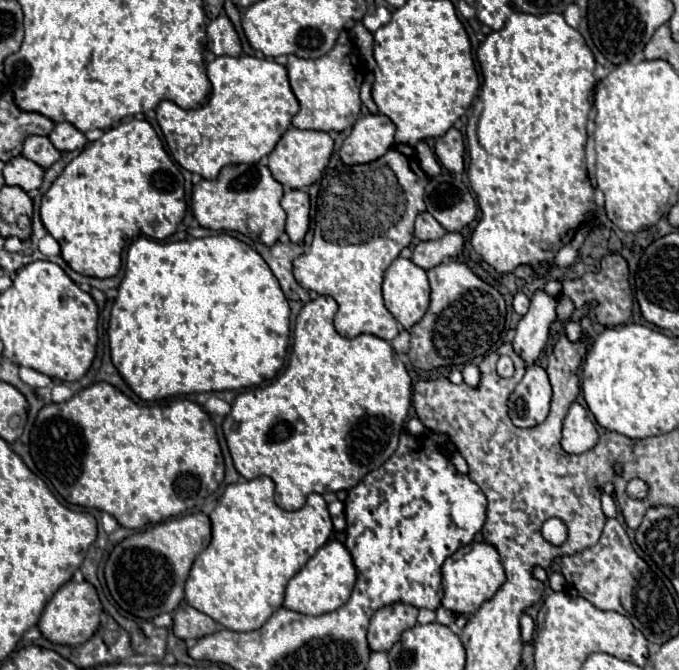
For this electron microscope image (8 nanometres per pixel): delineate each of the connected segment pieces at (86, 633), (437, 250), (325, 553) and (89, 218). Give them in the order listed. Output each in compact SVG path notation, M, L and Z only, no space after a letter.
M66 582L52 600L44 606L42 616L38 620L38 628L44 638L48 638L52 644L64 644L64 646L78 646L90 640L90 636L96 632L100 624L102 604L98 600L98 594L92 584L88 582Z
M446 234L438 240L430 240L430 242L420 242L414 250L412 250L412 262L424 270L434 268L436 264L448 260L448 258L456 258L464 248L464 238L460 234Z
M332 540L332 542L324 544L306 562L306 566L288 582L284 608L300 612L300 614L310 614L310 616L320 616L320 614L332 612L348 602L354 582L356 582L356 568L352 564L348 550L338 540Z
M126 120L126 122L120 122L118 126L110 128L104 132L104 136L96 142L90 142L66 168L64 172L52 182L50 190L44 194L42 198L42 204L40 204L40 218L42 218L42 224L44 228L48 230L50 236L54 236L62 248L62 258L64 262L78 274L84 274L84 276L94 276L94 278L110 278L110 276L116 276L118 270L120 270L120 258L122 258L122 250L126 246L126 240L130 238L136 238L136 236L146 236L146 238L154 238L154 240L164 240L168 238L170 234L174 234L176 226L180 224L180 220L184 218L186 214L186 198L184 198L184 178L182 178L182 172L180 168L170 160L170 156L166 154L160 138L156 136L154 128L146 122L146 120Z

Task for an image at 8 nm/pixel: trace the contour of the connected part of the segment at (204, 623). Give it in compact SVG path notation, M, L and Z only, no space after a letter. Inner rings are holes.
M184 600L172 612L172 620L174 620L174 634L180 640L198 640L198 638L214 634L218 630L218 624L210 616L192 608Z

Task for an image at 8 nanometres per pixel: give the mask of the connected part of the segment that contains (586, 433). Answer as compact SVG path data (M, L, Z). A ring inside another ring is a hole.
M574 402L568 410L568 416L564 420L564 430L562 430L562 448L568 454L584 454L592 450L598 442L598 432L592 420L588 418L586 410Z

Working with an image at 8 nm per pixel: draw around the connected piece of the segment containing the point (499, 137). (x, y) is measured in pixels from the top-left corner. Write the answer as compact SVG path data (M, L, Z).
M524 12L510 14L504 28L488 34L488 38L480 44L480 48L476 50L476 58L478 58L484 82L482 82L482 90L480 90L476 102L472 104L472 112L470 112L468 126L466 126L466 138L468 138L470 158L472 158L470 168L468 168L468 180L470 180L470 186L476 194L478 206L482 210L482 218L480 218L478 226L474 228L470 242L472 242L472 248L498 272L512 272L516 266L526 264L534 270L536 276L546 276L554 264L556 252L572 240L574 230L580 228L586 212L590 212L594 208L594 186L588 180L584 146L586 146L586 122L588 122L588 112L590 112L590 92L596 84L596 78L594 78L596 62L594 62L594 56L592 56L590 48L586 46L584 38L580 36L580 32L574 30L572 26L568 26L564 22L562 14L554 14L554 12L542 14L542 16L532 16L532 14L524 14Z

